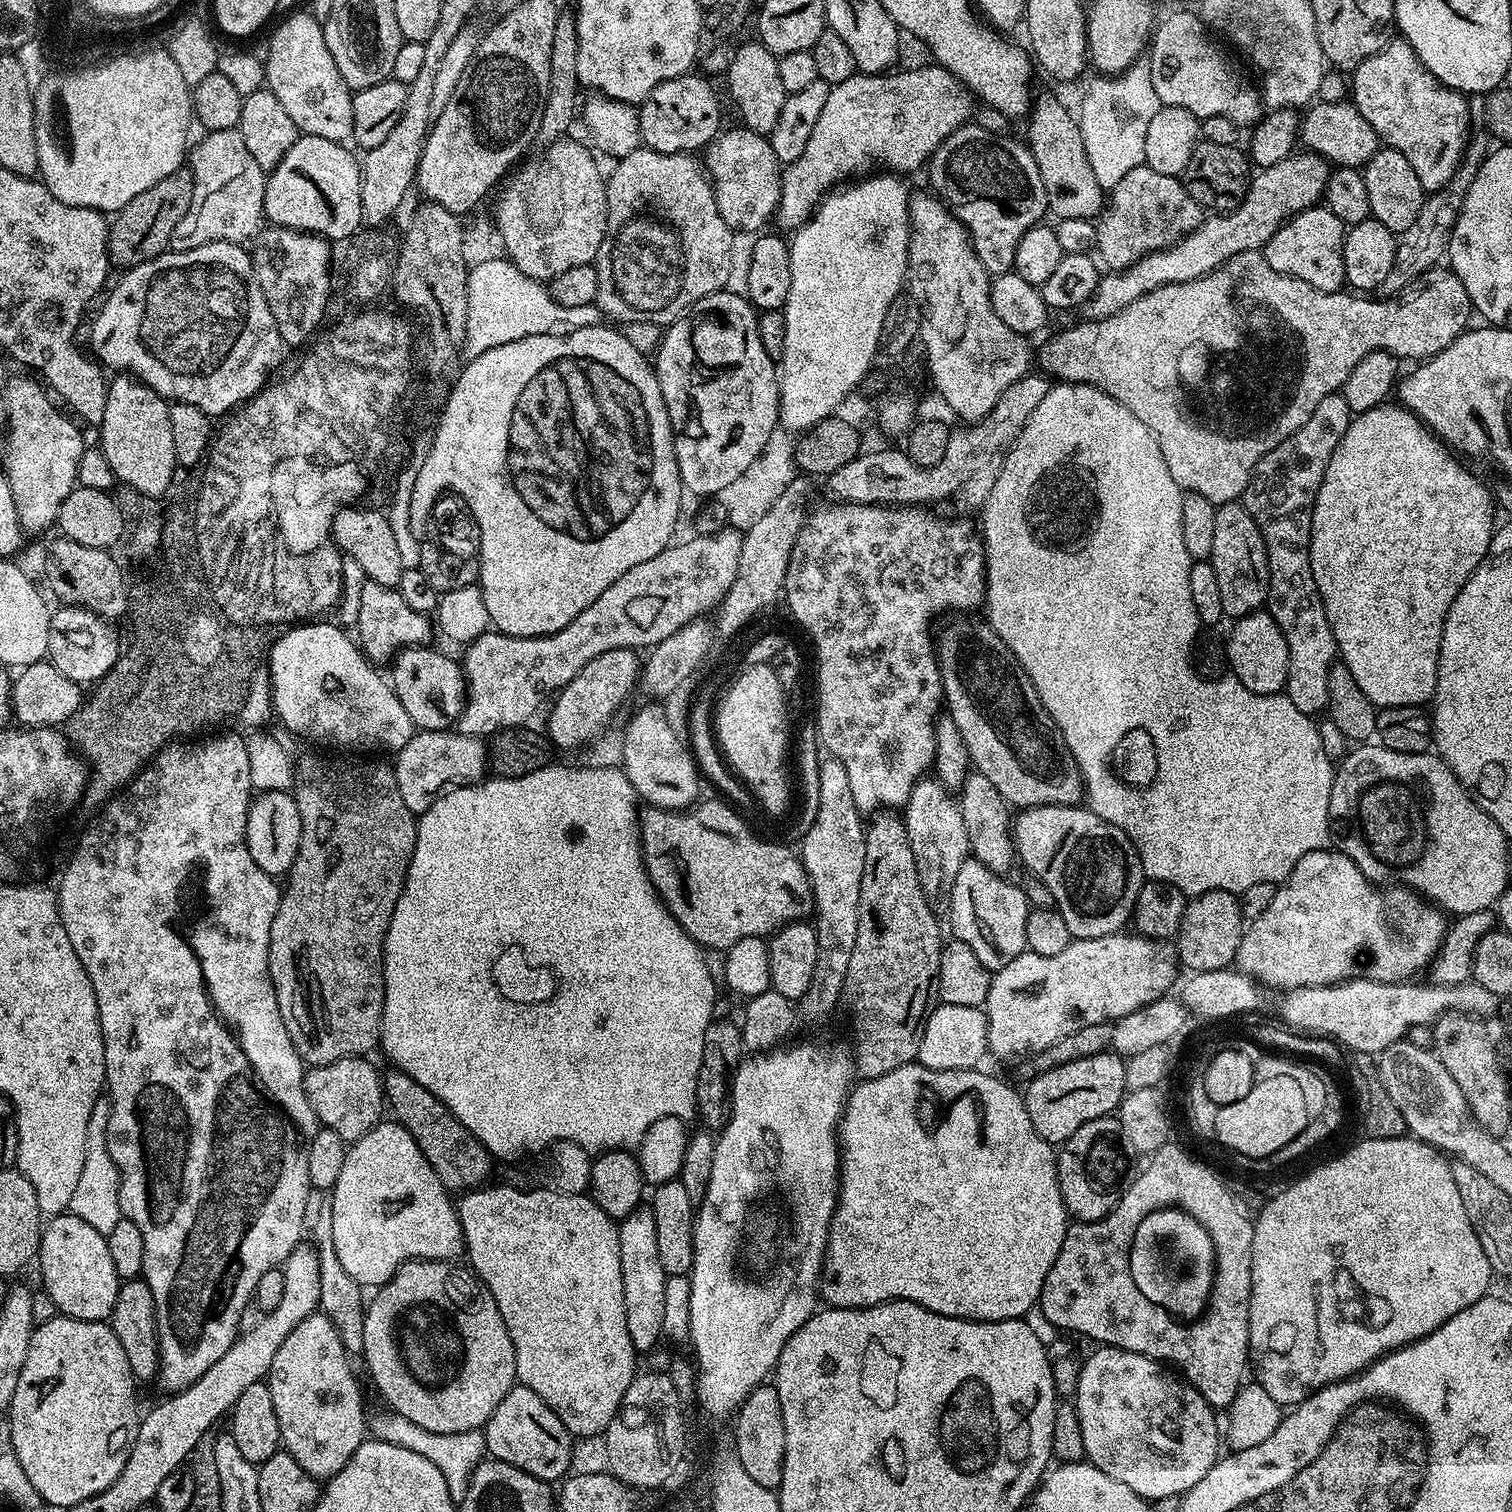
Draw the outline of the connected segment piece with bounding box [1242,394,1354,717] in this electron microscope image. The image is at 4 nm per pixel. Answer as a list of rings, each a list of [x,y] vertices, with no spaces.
[[[1333,394],[1322,398],[1314,414],[1310,414],[1307,422],[1302,422],[1298,430],[1294,430],[1282,443],[1274,446],[1256,463],[1250,482],[1242,497],[1244,512],[1258,526],[1262,534],[1262,542],[1266,546],[1266,558],[1270,570],[1268,598],[1266,610],[1278,622],[1282,634],[1286,638],[1286,646],[1290,650],[1288,663],[1288,682],[1286,694],[1294,706],[1302,710],[1302,714],[1315,717],[1316,712],[1323,713],[1328,707],[1328,679],[1334,661],[1337,659],[1336,639],[1330,630],[1330,622],[1326,618],[1326,610],[1322,606],[1322,598],[1318,594],[1318,586],[1314,582],[1314,570],[1310,570],[1310,542],[1312,541],[1312,511],[1318,490],[1322,486],[1322,478],[1326,474],[1326,466],[1330,466],[1330,458],[1342,442],[1342,434],[1346,434],[1348,423],[1354,413],[1346,406],[1346,398],[1342,394]]]

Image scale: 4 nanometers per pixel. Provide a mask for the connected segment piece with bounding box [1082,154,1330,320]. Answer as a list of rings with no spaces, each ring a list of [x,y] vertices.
[[[1293,154],[1274,166],[1259,169],[1251,177],[1243,202],[1232,211],[1209,215],[1176,244],[1152,252],[1128,268],[1101,275],[1092,297],[1082,305],[1084,316],[1089,320],[1116,316],[1123,308],[1130,306],[1130,302],[1162,286],[1197,280],[1222,267],[1232,256],[1261,251],[1285,220],[1321,203],[1330,171],[1329,161],[1315,154],[1303,155]]]

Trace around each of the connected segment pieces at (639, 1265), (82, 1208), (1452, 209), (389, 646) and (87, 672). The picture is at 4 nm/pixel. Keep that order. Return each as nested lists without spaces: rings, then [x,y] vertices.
[[[641,1206],[635,1208],[629,1216],[619,1221],[620,1257],[622,1258],[622,1282],[620,1287],[622,1295],[626,1298],[626,1330],[630,1330],[630,1338],[637,1353],[644,1354],[662,1340],[664,1319],[666,1318],[666,1286],[665,1274],[662,1270],[662,1258],[658,1258],[658,1230],[654,1227],[654,1214],[651,1207]]]
[[[101,1098],[96,1101],[90,1114],[90,1126],[86,1126],[86,1162],[82,1162],[82,1175],[78,1177],[78,1186],[74,1189],[74,1198],[70,1198],[68,1212],[82,1218],[89,1226],[94,1226],[104,1236],[118,1226],[120,1215],[120,1171],[110,1158],[110,1150],[106,1144],[106,1130],[110,1118],[110,1103]]]
[[[1474,140],[1465,147],[1460,168],[1450,178],[1450,182],[1438,191],[1431,193],[1425,199],[1422,210],[1418,210],[1418,218],[1414,218],[1414,226],[1399,233],[1394,254],[1394,266],[1390,270],[1390,274],[1386,274],[1386,282],[1382,282],[1379,289],[1381,293],[1401,292],[1409,284],[1418,280],[1423,272],[1429,272],[1445,259],[1448,239],[1452,236],[1452,228],[1456,225],[1456,216],[1460,213],[1460,207],[1466,198],[1466,190],[1470,186],[1470,182],[1474,182],[1480,163],[1484,161],[1486,155],[1486,147],[1484,148],[1483,142]]]
[[[370,579],[362,586],[361,603],[355,622],[358,644],[369,663],[376,666],[389,663],[403,648],[417,647],[425,643],[432,631],[431,619],[425,614],[406,606],[399,591],[388,589]]]
[[[57,608],[49,618],[47,659],[63,676],[70,678],[75,684],[88,686],[93,682],[99,682],[106,673],[117,667],[116,659],[120,656],[120,644],[116,641],[113,625],[85,608]]]

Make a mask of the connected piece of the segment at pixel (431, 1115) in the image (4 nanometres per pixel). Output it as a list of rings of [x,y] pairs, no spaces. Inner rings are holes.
[[[399,1070],[384,1072],[382,1083],[384,1098],[390,1112],[393,1112],[395,1123],[402,1125],[418,1142],[418,1150],[426,1154],[426,1162],[434,1166],[434,1174],[443,1182],[444,1187],[456,1194],[475,1190],[485,1183],[492,1172],[493,1157],[477,1136],[470,1134],[456,1115],[426,1086],[418,1086],[410,1074]],[[456,1191],[456,1192],[455,1192]]]

